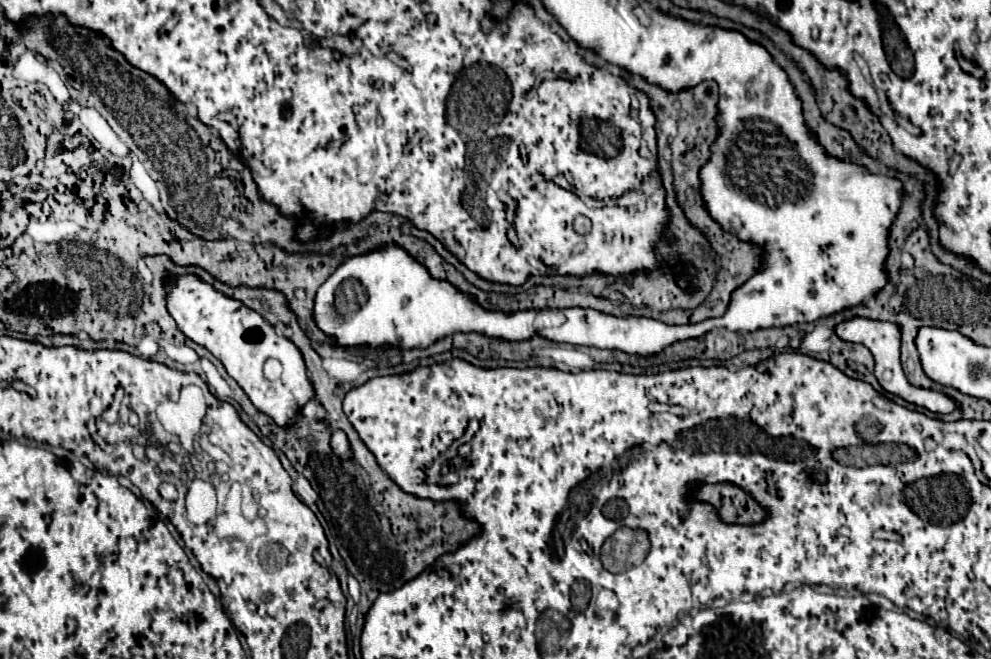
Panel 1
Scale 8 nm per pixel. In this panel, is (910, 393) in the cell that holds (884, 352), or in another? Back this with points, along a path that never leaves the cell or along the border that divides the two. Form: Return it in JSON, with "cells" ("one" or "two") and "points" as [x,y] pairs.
{"cells":"one","points":[[897,370]]}

